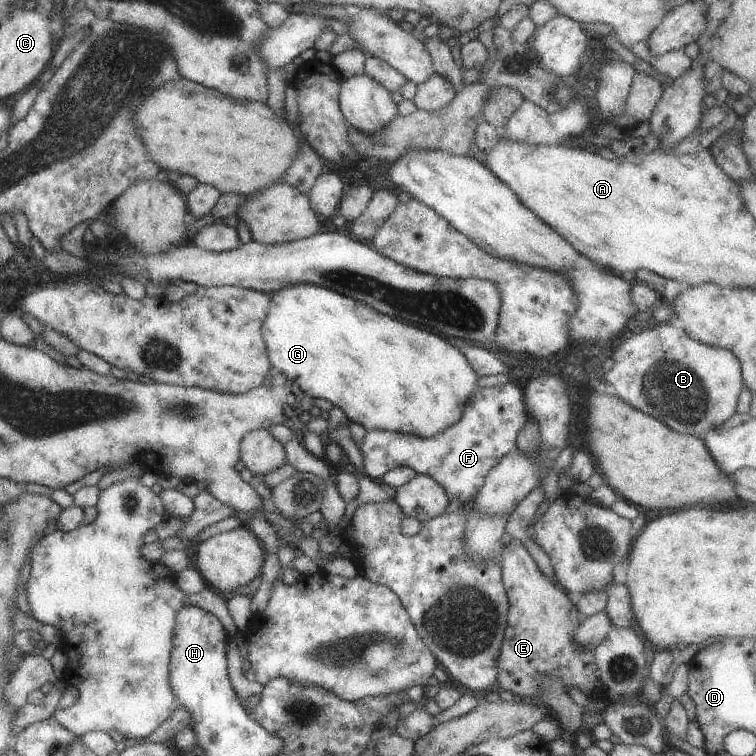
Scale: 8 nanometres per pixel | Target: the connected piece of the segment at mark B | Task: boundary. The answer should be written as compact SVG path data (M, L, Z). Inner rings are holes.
M676 323L653 325L653 328L647 328L639 334L626 332L619 338L610 358L613 360L613 365L608 372L603 373L603 381L613 386L615 397L653 416L671 430L685 432L697 438L701 438L701 434L705 434L713 427L719 426L735 412L737 396L744 387L740 375L740 362L733 354L725 349L695 342Z

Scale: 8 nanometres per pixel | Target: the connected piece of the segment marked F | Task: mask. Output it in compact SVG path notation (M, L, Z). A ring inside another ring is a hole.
M509 382L479 387L473 391L471 402L464 408L461 418L429 438L409 433L366 430L358 448L364 475L379 478L396 466L408 466L417 475L430 476L443 486L448 501L457 498L461 504L468 505L481 488L489 469L505 453L516 448L519 431L531 420L520 393Z

